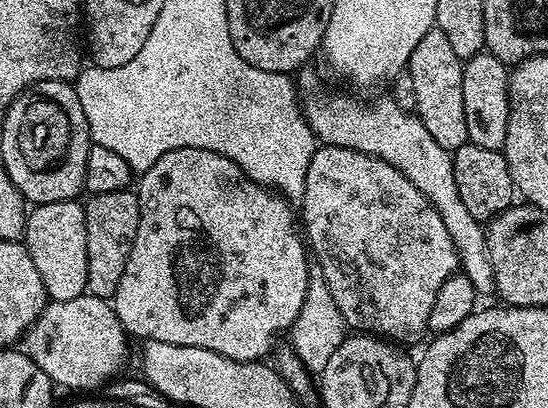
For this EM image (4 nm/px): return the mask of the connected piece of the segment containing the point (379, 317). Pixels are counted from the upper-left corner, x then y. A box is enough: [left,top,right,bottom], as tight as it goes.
[299,145,458,344]

